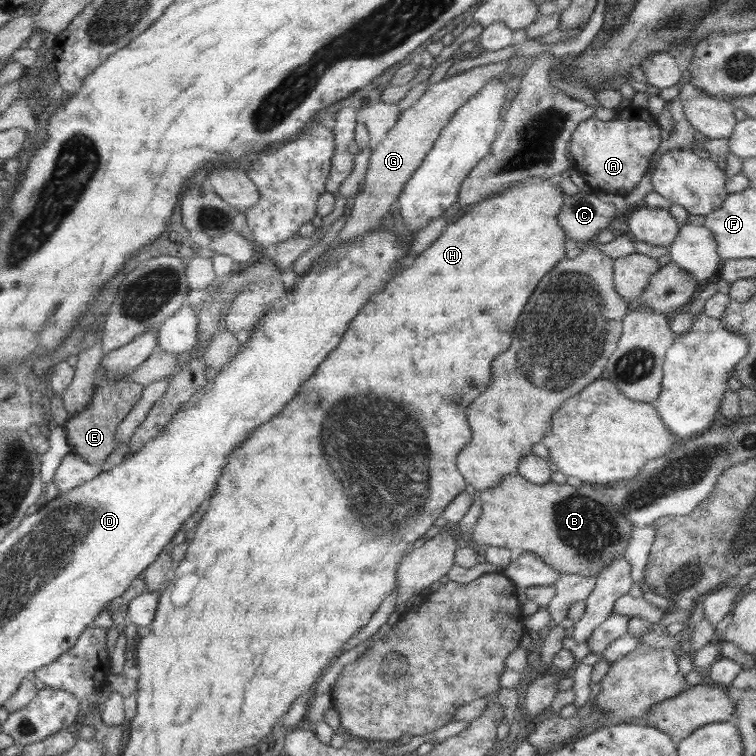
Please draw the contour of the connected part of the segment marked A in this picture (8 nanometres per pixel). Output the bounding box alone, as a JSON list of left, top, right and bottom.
[569,116,663,195]

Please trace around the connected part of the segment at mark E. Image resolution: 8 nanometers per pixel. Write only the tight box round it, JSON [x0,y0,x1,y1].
[62,377,144,466]

